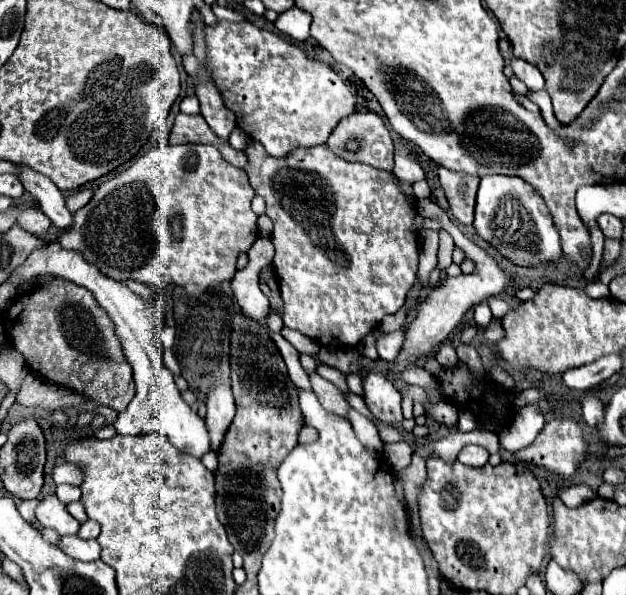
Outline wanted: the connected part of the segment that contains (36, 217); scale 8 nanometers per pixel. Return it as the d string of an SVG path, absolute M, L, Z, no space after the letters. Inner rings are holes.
M34 208L22 210L18 214L18 224L36 236L44 236L48 232L48 228L52 226L50 218L46 218L46 214L42 214L42 210L34 210Z

